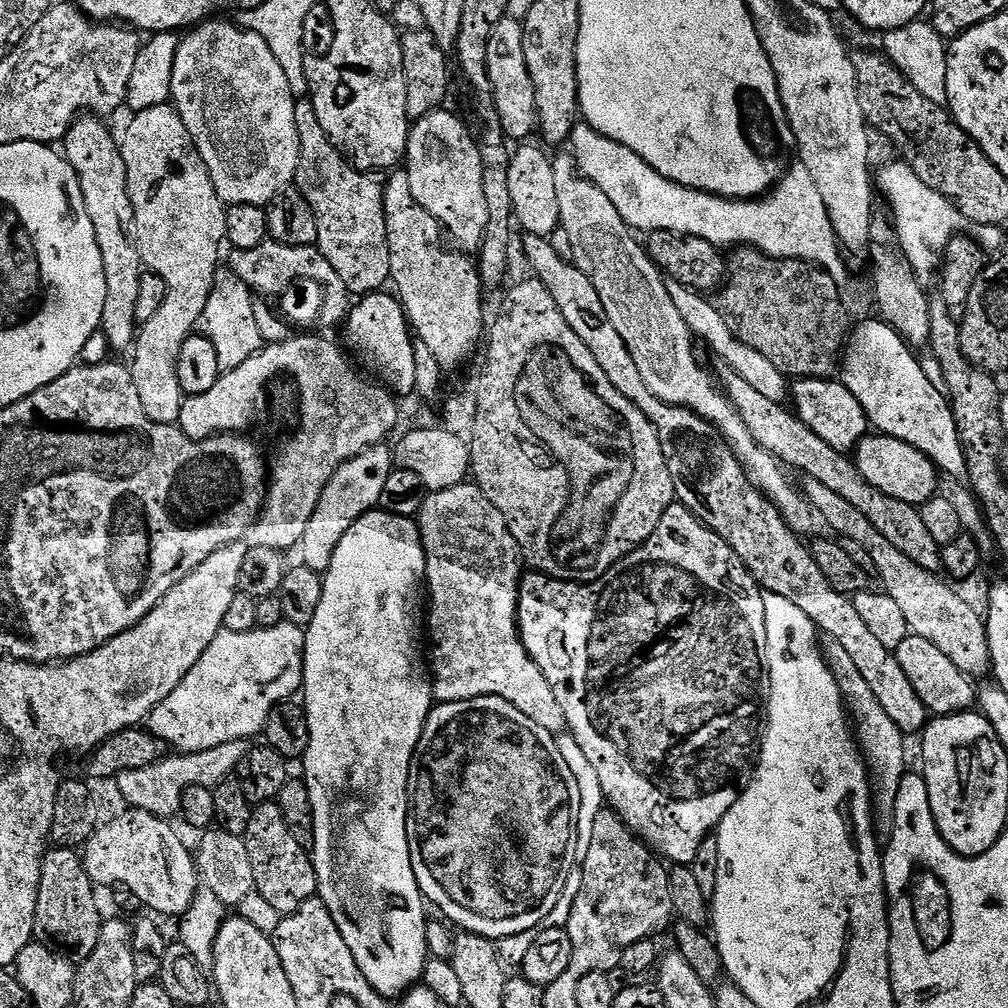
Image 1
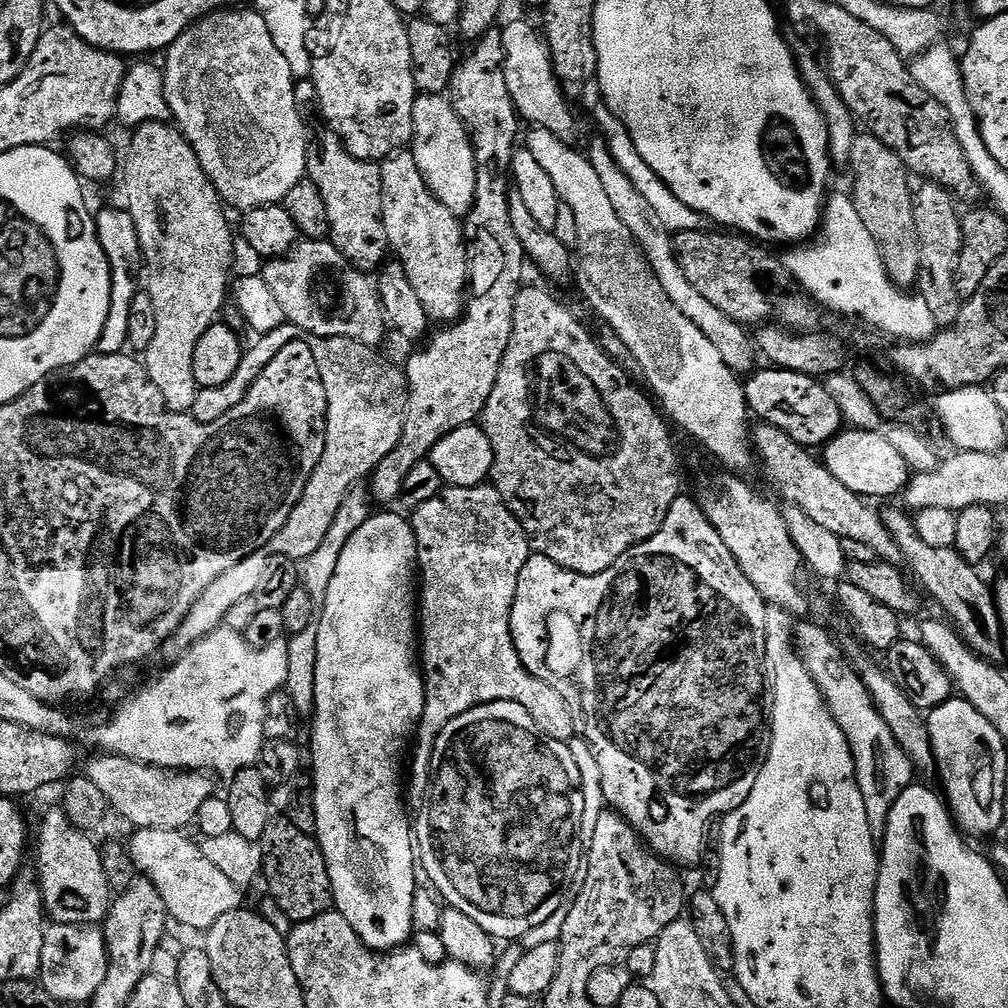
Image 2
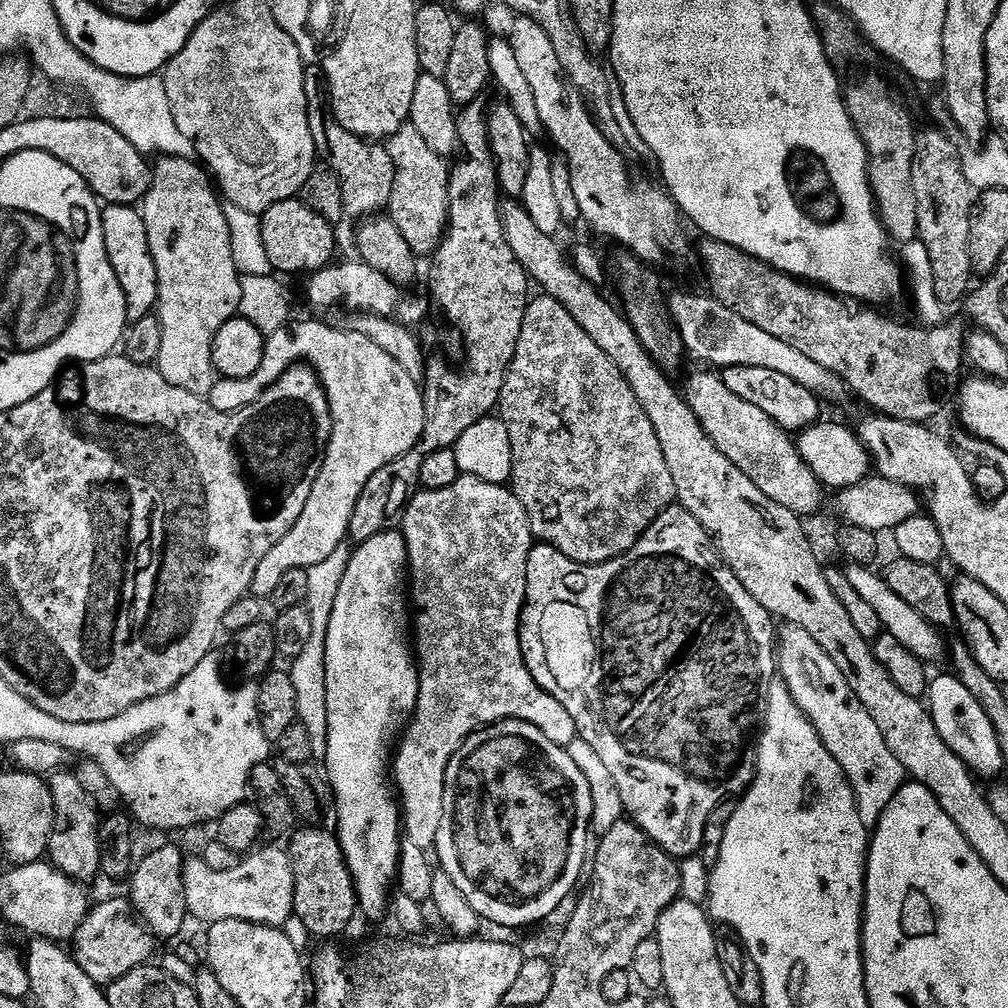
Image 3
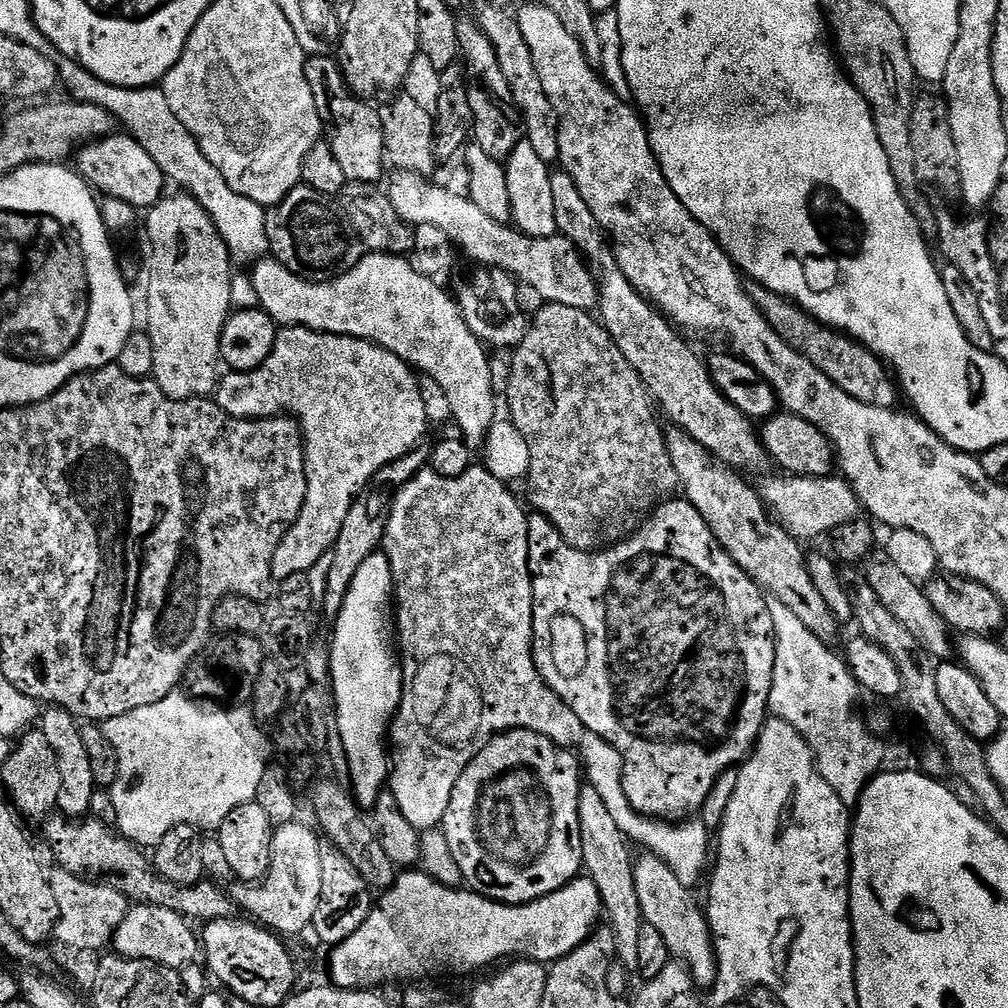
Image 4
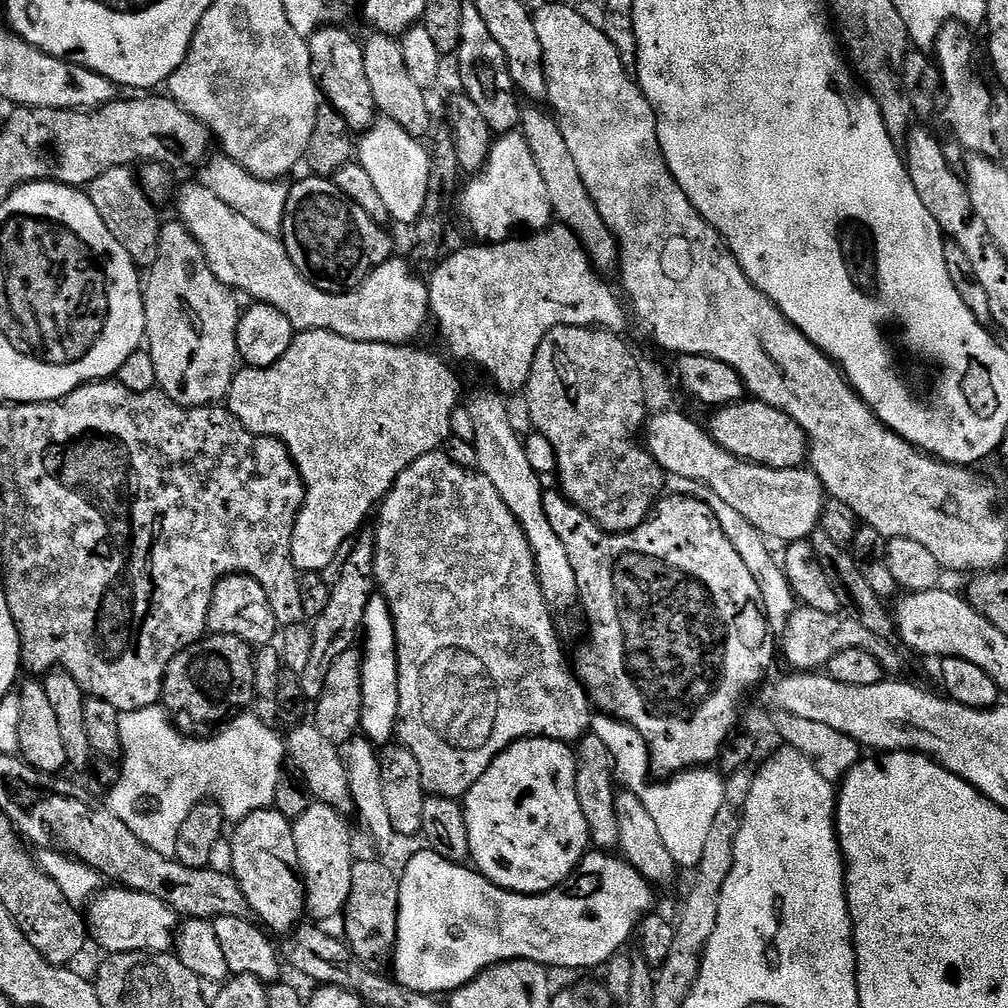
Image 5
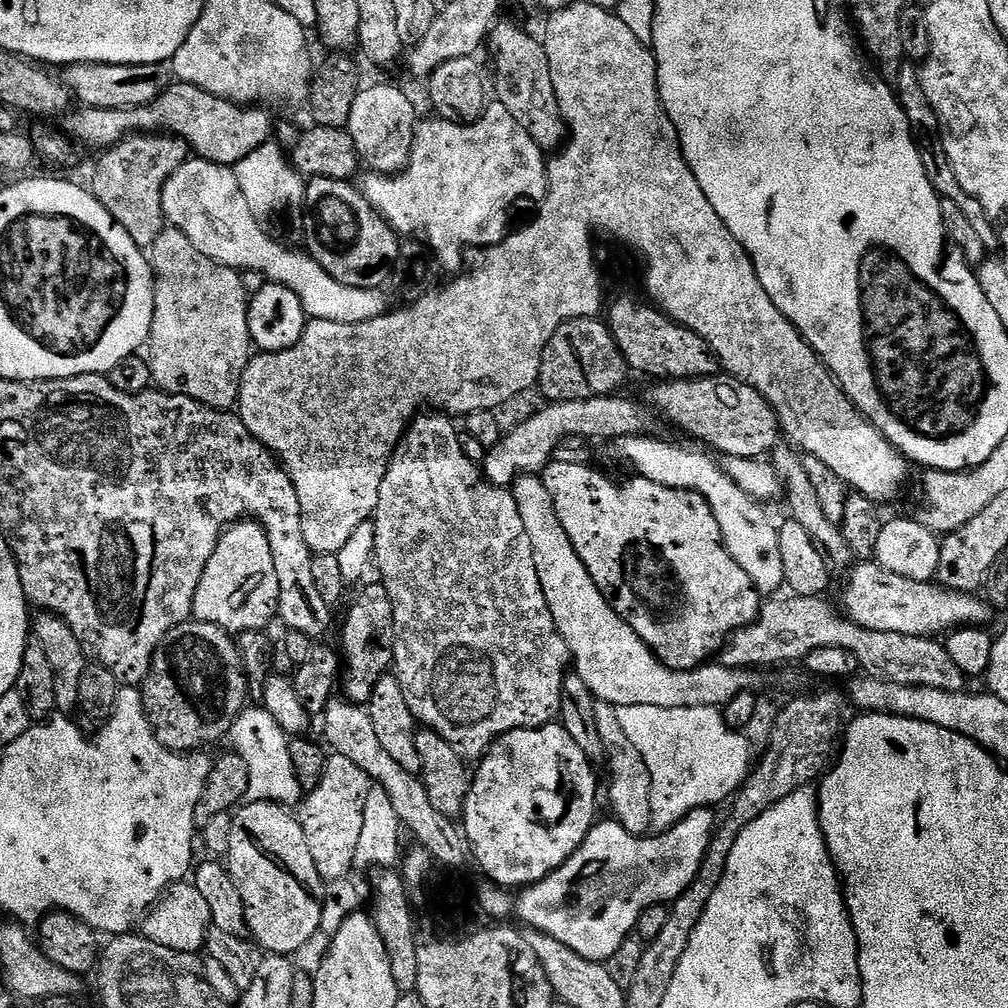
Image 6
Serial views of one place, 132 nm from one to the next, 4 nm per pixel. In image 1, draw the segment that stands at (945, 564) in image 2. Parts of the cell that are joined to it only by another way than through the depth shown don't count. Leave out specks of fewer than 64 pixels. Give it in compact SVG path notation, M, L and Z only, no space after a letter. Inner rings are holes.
M727 370L721 373L718 376L720 387L724 389L738 414L742 414L742 422L746 422L754 442L758 442L762 450L774 454L774 458L778 458L785 469L793 473L800 472L801 477L814 478L814 482L822 482L822 486L834 490L834 494L852 503L871 522L874 530L878 530L878 534L882 534L886 542L891 542L895 548L902 550L902 554L906 554L910 562L918 562L922 570L934 573L941 571L942 546L934 542L934 537L926 531L917 505L898 502L898 498L882 494L882 490L874 490L874 486L870 486L870 482L862 478L855 459L851 455L834 450L834 446L828 445L827 442L822 442L822 438L818 438L818 434L814 434L814 430L810 430L810 426L806 426L806 422L802 422L791 407L770 402L770 398L758 394L758 390L753 390L743 378L738 378L738 374Z

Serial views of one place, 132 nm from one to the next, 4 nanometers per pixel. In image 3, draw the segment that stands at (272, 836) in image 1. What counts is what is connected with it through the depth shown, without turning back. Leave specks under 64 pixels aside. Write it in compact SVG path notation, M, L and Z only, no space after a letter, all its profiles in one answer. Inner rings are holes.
M300 828L293 831L292 845L287 845L286 851L292 858L294 870L294 906L292 911L295 916L302 918L306 925L309 937L328 936L324 938L336 938L340 931L358 916L358 901L356 887L352 881L352 875L348 873L348 864L344 861L344 855L340 853L340 845L333 833L324 828Z

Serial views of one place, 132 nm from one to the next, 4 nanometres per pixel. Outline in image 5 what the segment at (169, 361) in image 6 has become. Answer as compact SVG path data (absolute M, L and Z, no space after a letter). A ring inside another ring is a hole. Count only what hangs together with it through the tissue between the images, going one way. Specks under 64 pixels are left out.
M175 223L161 227L158 258L152 263L143 285L146 349L154 362L159 391L184 408L207 408L223 401L234 387L232 375L238 365L236 335L242 310L236 305L236 292L227 288L208 267L199 242L189 234L185 224Z

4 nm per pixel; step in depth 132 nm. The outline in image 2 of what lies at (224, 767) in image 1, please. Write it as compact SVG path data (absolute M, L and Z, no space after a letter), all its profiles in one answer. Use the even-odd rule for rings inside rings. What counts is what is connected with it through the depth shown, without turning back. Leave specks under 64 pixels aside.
M96 754L85 761L84 775L105 795L109 807L122 815L135 829L181 831L195 821L199 807L215 795L216 788L203 772L150 767L128 758Z

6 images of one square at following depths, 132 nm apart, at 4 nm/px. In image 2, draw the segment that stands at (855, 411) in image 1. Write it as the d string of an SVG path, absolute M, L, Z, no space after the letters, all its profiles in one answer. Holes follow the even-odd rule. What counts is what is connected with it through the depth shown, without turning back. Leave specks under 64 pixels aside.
M775 366L762 368L753 371L743 381L748 410L753 417L760 416L756 418L765 424L774 425L790 438L794 438L794 442L809 450L816 450L827 444L845 427L842 410L839 409L826 384L817 377Z

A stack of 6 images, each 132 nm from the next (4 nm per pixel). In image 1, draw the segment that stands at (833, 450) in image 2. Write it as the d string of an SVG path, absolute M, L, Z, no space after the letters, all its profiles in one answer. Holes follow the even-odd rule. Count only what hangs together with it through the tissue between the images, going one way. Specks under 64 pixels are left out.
M869 434L856 445L854 459L862 478L866 478L866 482L870 482L874 490L882 490L882 494L890 494L890 498L898 498L898 502L919 506L937 495L936 465L926 454L906 442L899 441L898 438Z

